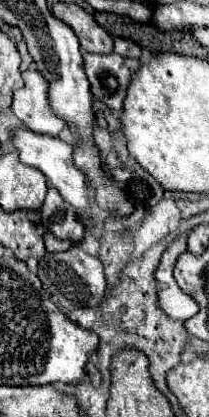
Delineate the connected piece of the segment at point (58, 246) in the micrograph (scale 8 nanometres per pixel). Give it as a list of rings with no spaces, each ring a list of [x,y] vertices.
[[[51,233],[44,235],[45,248],[48,253],[62,252],[70,249],[74,243],[72,241],[59,241]]]

